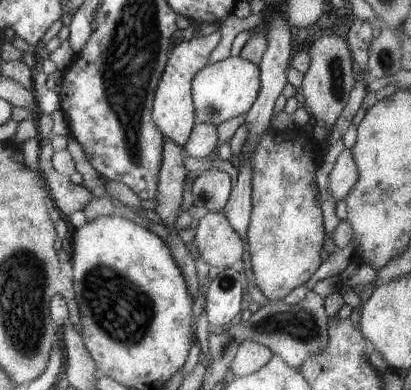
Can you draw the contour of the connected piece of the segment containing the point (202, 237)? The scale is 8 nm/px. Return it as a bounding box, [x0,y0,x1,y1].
[192,212,243,268]

